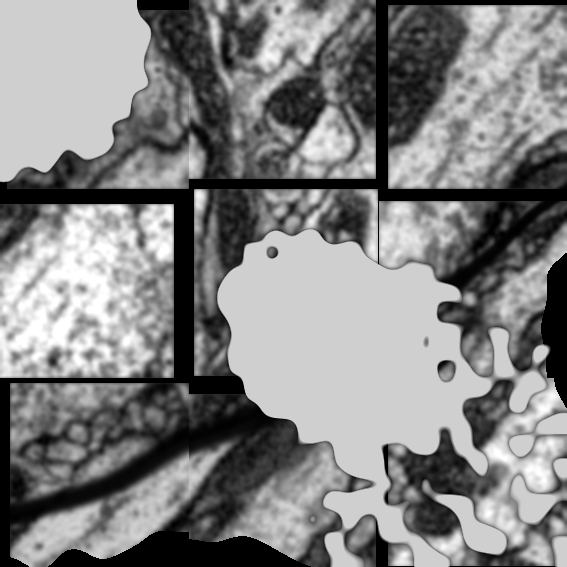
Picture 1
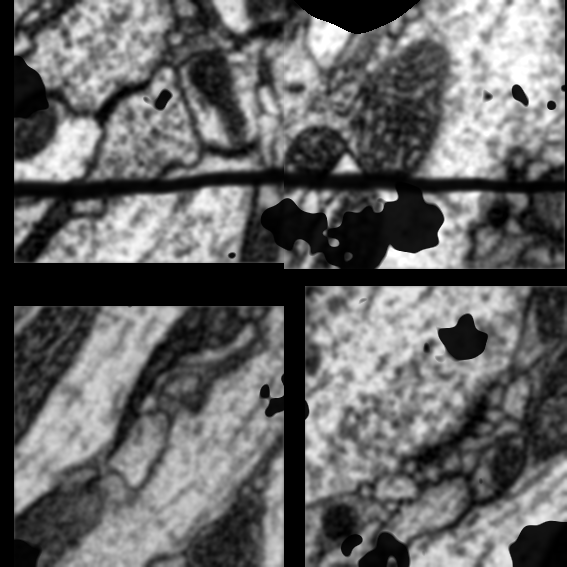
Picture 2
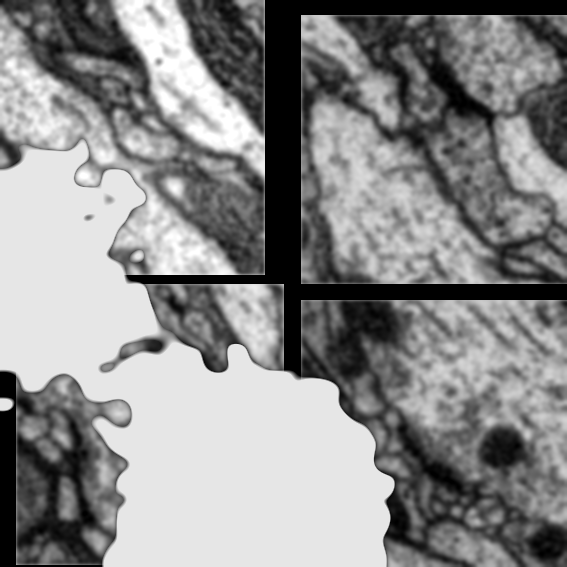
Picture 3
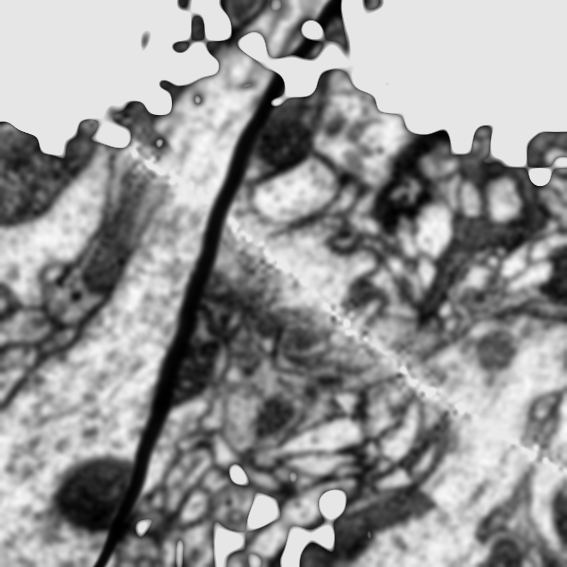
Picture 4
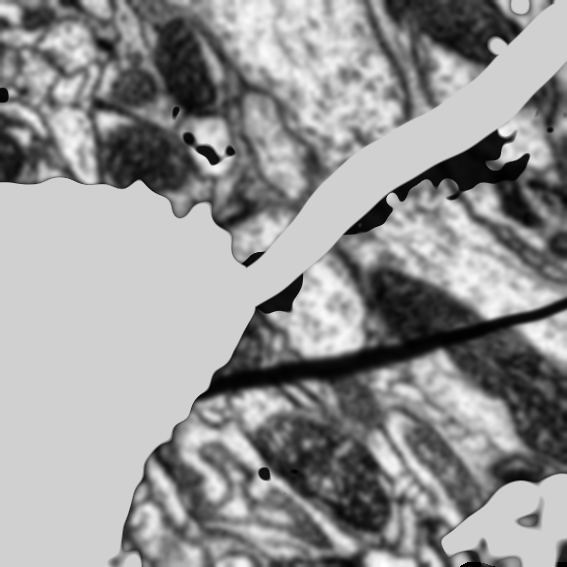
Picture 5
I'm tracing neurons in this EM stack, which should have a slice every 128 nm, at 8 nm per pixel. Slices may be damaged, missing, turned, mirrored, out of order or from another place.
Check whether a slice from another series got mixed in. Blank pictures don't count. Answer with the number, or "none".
none

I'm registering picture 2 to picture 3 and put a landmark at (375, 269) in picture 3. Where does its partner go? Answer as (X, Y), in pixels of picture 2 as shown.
(222, 218)

